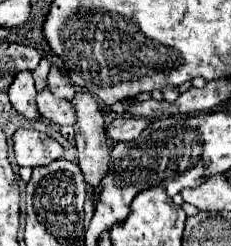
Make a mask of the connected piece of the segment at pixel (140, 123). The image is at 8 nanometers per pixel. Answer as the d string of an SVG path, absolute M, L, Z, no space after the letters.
M121 116L115 118L109 126L107 126L107 138L111 138L113 142L131 142L135 140L151 122L147 118L137 118L137 116Z

